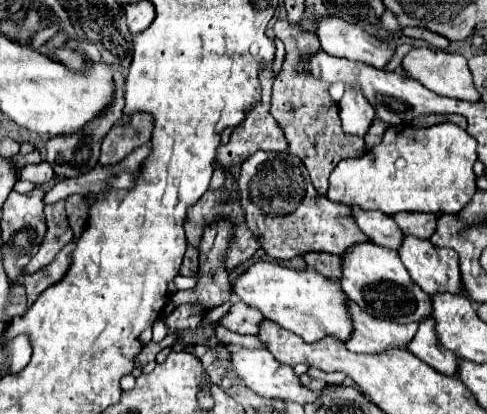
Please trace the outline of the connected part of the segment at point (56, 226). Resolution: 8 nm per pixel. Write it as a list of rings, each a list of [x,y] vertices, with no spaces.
[[[60,200],[56,204],[48,204],[44,212],[46,212],[48,232],[46,232],[46,238],[44,238],[38,254],[26,266],[28,274],[48,266],[52,262],[52,258],[72,240],[72,230],[68,226],[68,214],[64,208],[64,200]]]

